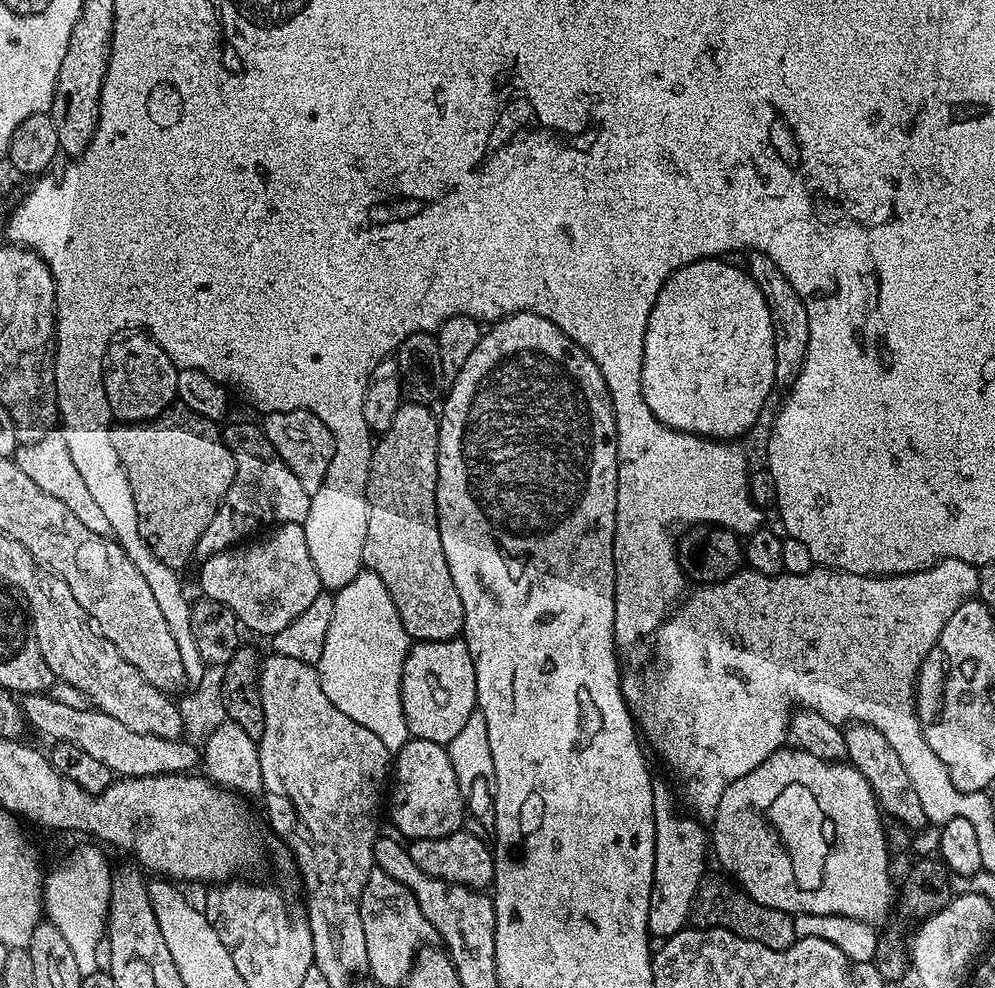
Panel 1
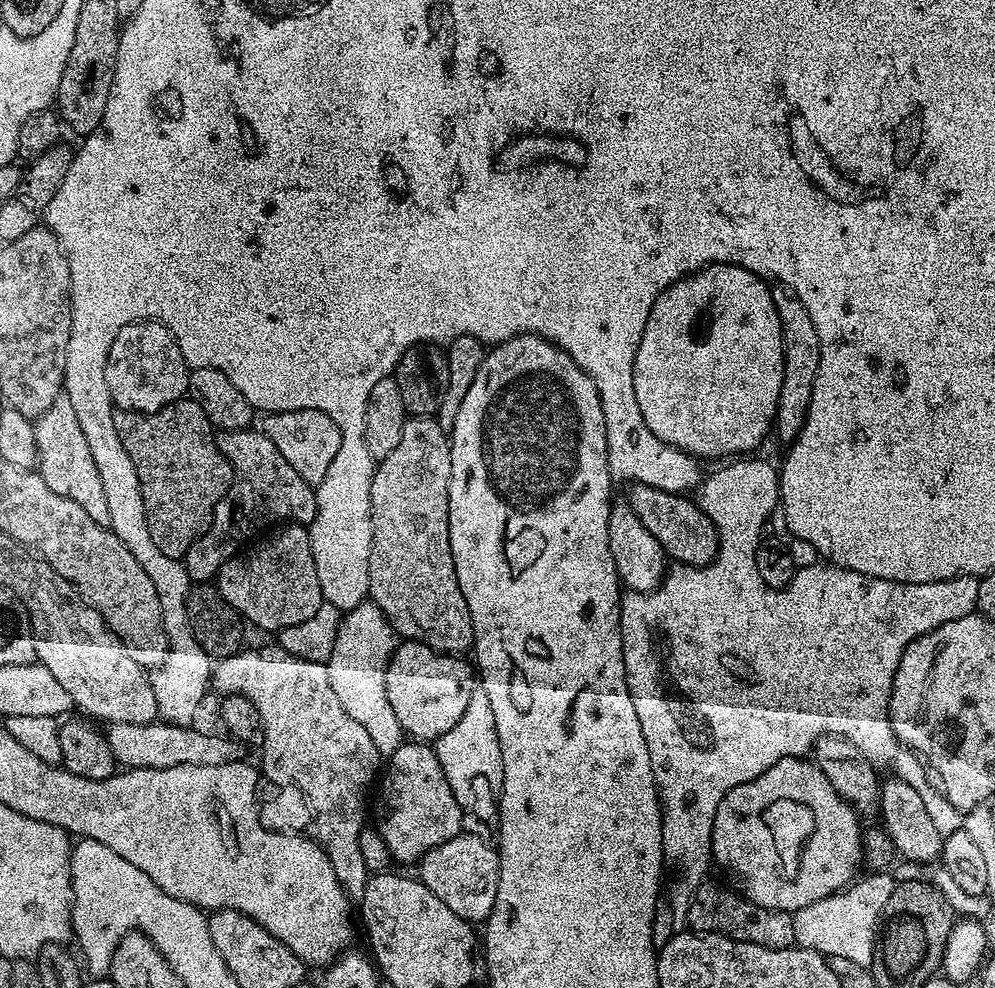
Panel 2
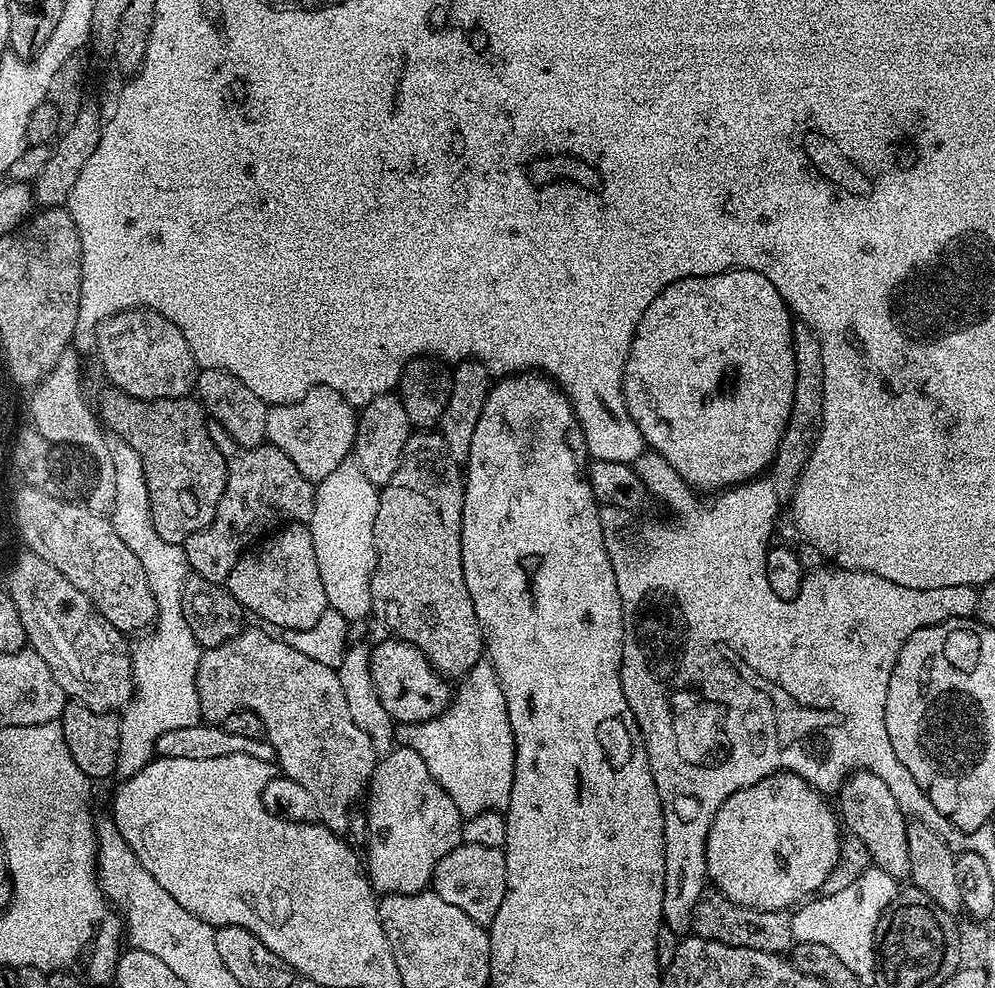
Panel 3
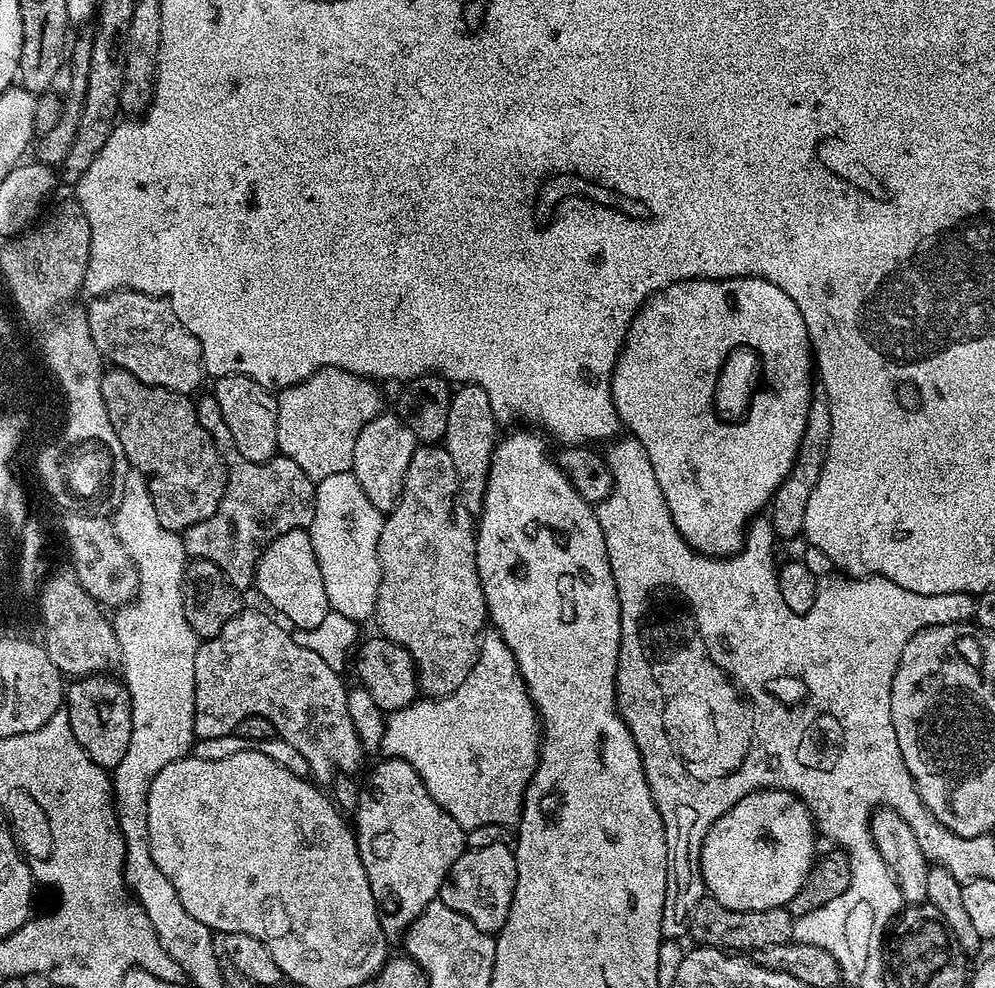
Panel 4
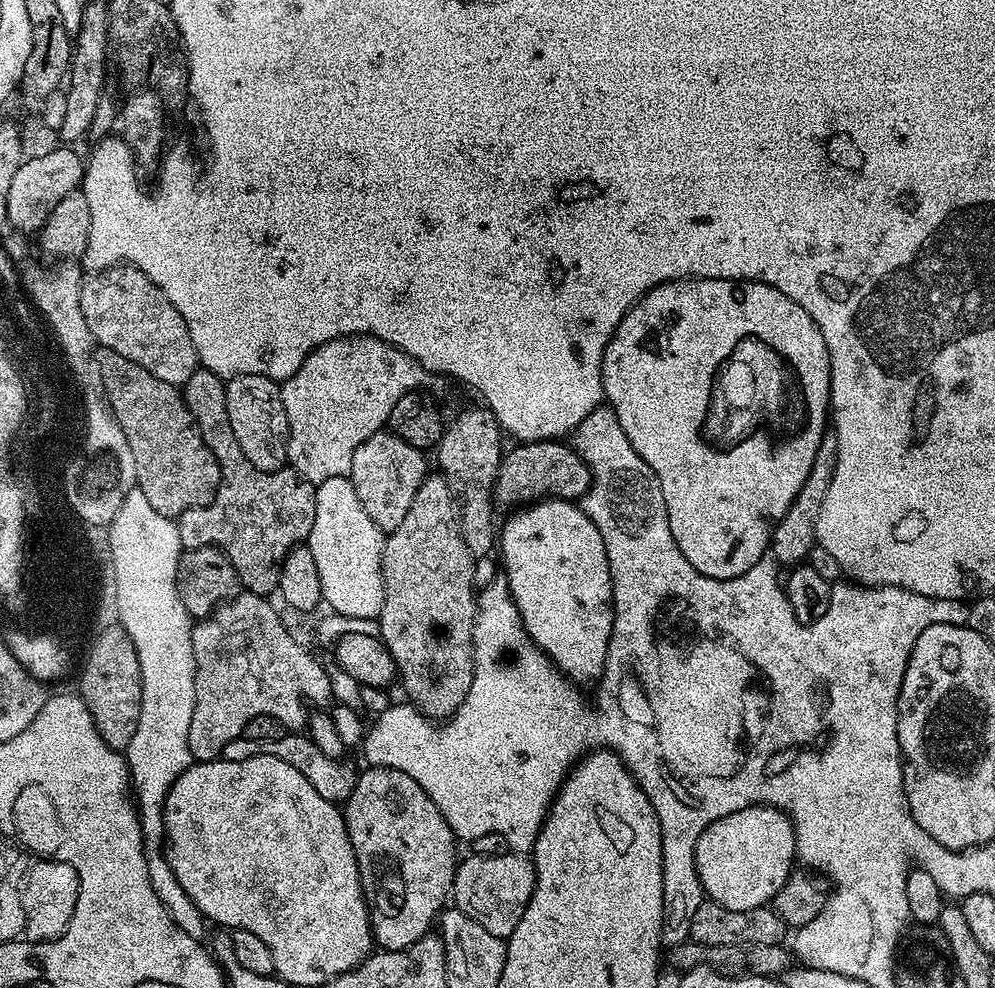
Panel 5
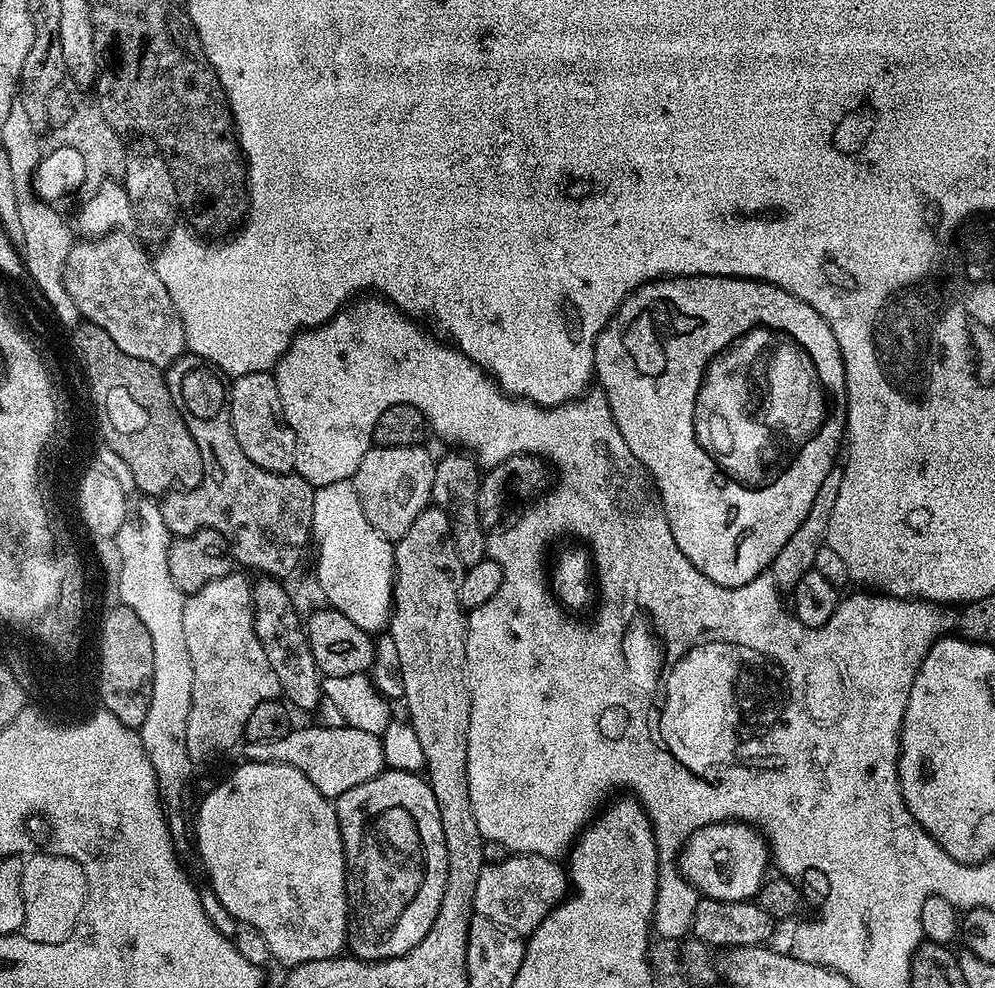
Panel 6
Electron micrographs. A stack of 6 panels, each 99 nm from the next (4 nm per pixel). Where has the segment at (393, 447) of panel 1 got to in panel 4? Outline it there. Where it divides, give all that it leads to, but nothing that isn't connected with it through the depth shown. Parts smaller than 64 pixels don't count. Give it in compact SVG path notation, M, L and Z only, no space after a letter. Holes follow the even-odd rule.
M421 443L414 450L414 458L410 458L410 470L406 470L406 478L402 486L400 500L392 508L391 512L384 516L382 534L378 538L378 558L380 559L380 585L378 586L378 602L376 603L376 614L374 624L377 624L379 635L387 640L393 640L398 646L402 646L412 655L412 661L416 667L416 682L419 691L428 698L439 698L449 696L470 674L474 662L480 653L480 638L486 628L486 617L488 607L484 605L482 594L482 582L478 578L476 569L476 529L474 527L474 516L466 510L463 500L460 499L460 483L458 474L454 470L454 458L450 458L447 448L440 444Z

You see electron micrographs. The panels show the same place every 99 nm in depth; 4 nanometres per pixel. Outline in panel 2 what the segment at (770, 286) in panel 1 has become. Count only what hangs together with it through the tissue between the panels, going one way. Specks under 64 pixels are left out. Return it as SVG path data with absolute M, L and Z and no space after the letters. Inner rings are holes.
M782 283L771 285L774 306L778 310L778 322L782 322L782 346L784 347L784 369L782 370L782 394L778 398L776 418L774 421L774 436L784 443L791 445L798 438L802 426L808 417L810 398L814 394L814 378L818 374L820 361L820 343L818 330L814 330L814 321L806 311L806 306Z

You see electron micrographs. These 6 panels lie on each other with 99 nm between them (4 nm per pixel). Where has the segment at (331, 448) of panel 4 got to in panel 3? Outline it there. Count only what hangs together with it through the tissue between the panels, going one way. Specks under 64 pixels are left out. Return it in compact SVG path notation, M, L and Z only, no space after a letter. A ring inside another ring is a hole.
M318 387L310 390L298 402L274 404L269 407L266 418L267 443L276 452L286 454L286 458L290 458L290 462L294 462L294 466L298 466L302 478L319 482L322 478L327 478L334 470L338 470L338 466L349 459L356 442L357 419L358 416L353 405L349 404L347 400L340 397L334 390Z

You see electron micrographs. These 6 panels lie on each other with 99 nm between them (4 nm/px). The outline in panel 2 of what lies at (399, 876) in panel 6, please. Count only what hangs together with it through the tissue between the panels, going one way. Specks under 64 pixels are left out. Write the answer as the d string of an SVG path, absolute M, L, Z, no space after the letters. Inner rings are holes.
M404 742L394 750L392 756L387 757L378 792L379 788L380 805L374 808L374 827L382 842L386 842L393 861L415 865L426 853L434 850L434 846L461 835L464 809L458 798L454 798L446 774L442 774L438 754L431 743Z

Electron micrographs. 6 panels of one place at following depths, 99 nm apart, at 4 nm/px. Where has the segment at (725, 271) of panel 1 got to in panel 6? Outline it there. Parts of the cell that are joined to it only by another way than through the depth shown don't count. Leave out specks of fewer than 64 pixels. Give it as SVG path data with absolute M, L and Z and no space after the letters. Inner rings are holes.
M674 276L654 280L634 289L602 330L596 340L594 376L599 387L604 389L614 422L618 422L622 438L626 438L630 454L634 454L634 458L638 458L652 475L666 510L670 534L674 534L674 542L678 542L678 550L682 550L682 554L686 554L686 558L690 558L710 582L718 582L718 586L746 586L754 578L765 575L778 550L786 546L790 534L798 530L802 518L810 512L810 502L814 502L818 486L822 486L826 474L830 474L837 463L836 451L842 448L842 433L846 428L844 363L838 350L838 338L834 338L834 330L830 330L818 310L794 298L794 294L772 284L761 284L758 280L738 280L734 276Z

